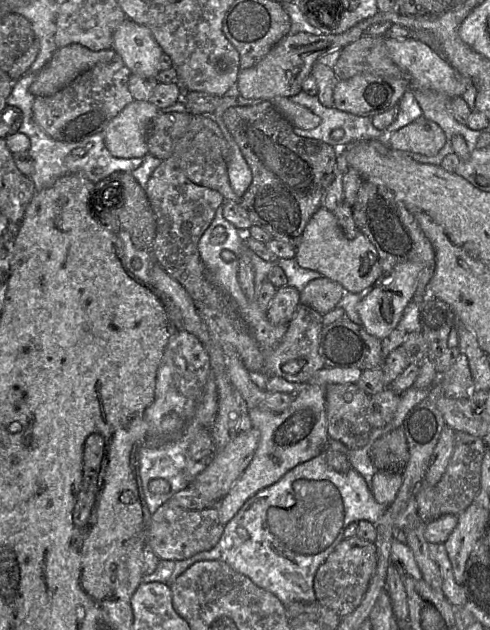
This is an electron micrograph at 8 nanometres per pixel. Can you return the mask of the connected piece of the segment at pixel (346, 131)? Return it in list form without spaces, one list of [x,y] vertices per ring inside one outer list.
[[[303,91],[289,98],[321,119],[314,129],[294,128],[298,136],[314,138],[341,150],[358,141],[385,139],[385,132],[375,128],[369,116],[357,116],[335,107],[325,107],[316,95],[311,96]]]

